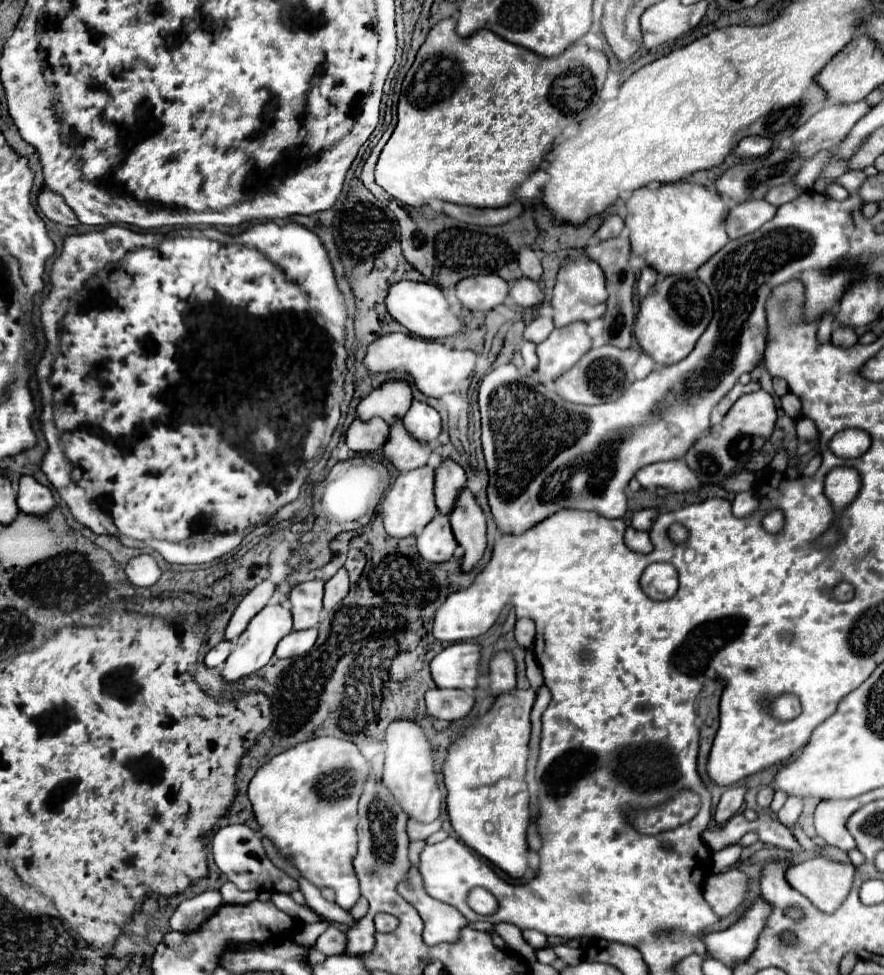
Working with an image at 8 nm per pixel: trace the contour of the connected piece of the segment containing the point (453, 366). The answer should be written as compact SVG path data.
M391 333L387 337L375 339L367 347L363 365L369 373L389 373L389 371L407 373L407 375L411 375L415 387L425 397L443 397L447 393L457 391L459 381L471 375L471 371L475 369L475 353L473 351L453 351L453 349L447 349L443 343L427 341L427 339L421 339L415 335Z

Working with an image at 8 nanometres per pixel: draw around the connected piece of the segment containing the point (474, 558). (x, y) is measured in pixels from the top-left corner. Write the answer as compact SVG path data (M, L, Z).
M463 489L463 493L459 495L459 501L449 519L455 539L465 551L461 569L463 573L469 573L471 569L475 569L487 549L487 521L469 489Z

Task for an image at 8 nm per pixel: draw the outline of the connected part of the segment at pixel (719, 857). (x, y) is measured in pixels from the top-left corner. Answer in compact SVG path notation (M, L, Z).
M731 845L731 847L725 847L721 851L715 851L713 853L713 861L739 861L739 855L741 855L741 847L739 845Z

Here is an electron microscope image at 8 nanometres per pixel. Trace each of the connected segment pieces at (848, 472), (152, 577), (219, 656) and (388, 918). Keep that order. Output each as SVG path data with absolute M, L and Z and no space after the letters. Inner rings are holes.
M835 467L825 477L825 493L831 499L835 511L843 511L849 501L857 497L861 489L861 477L853 467Z
M143 553L143 555L137 555L137 557L127 561L125 575L137 587L151 587L159 581L161 569L159 569L157 561L151 555Z
M221 641L217 647L213 647L207 655L205 655L205 665L207 667L221 667L225 663L225 659L231 653L231 643L229 641Z
M379 913L375 917L375 927L379 933L391 933L395 931L399 925L399 919L395 915L389 915L389 913Z

